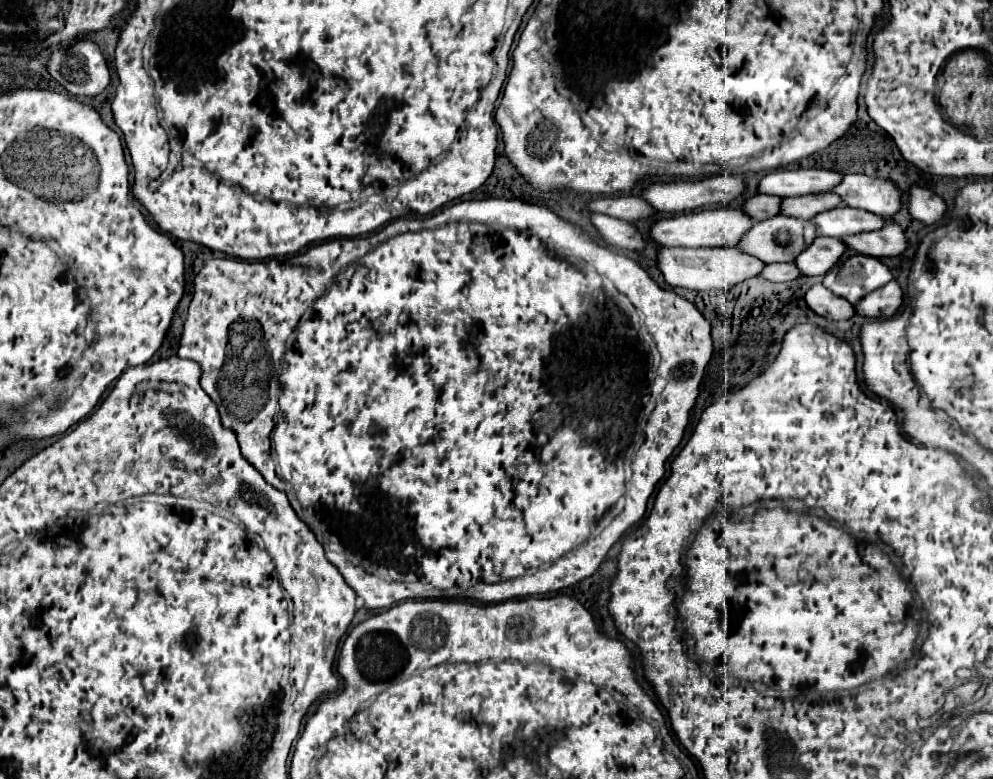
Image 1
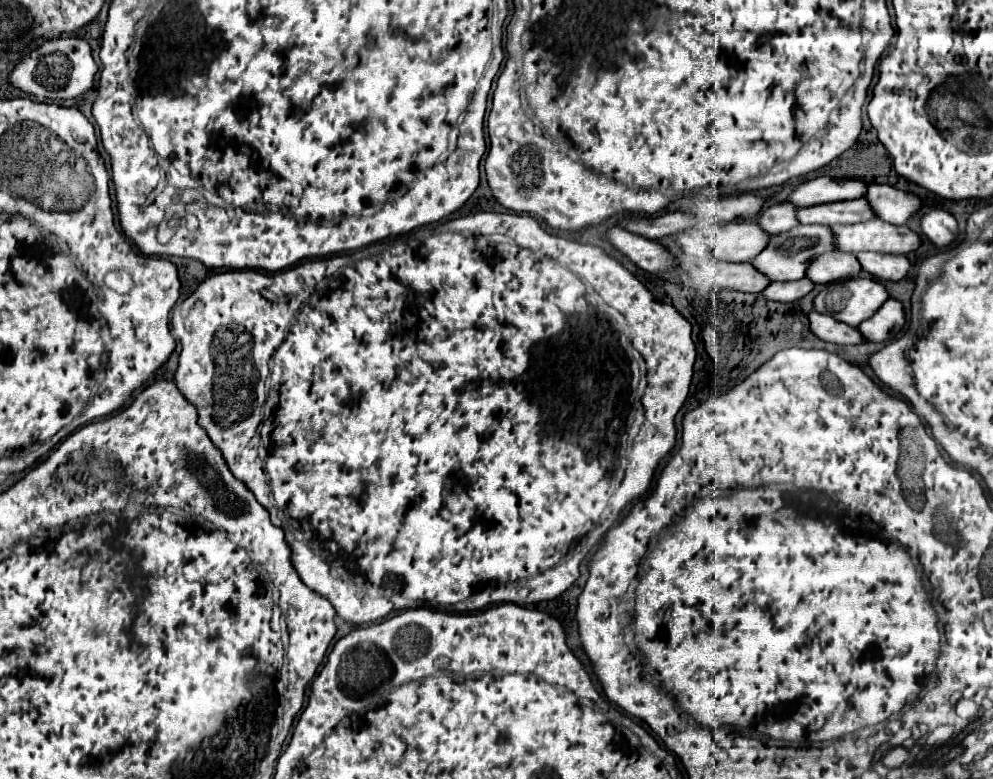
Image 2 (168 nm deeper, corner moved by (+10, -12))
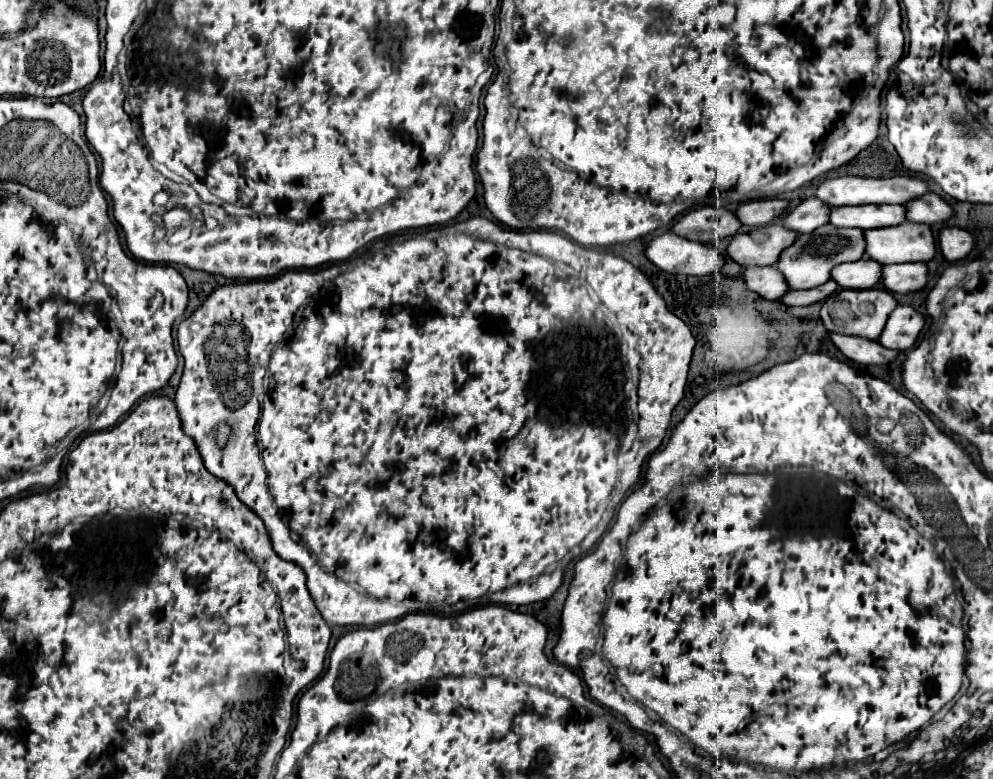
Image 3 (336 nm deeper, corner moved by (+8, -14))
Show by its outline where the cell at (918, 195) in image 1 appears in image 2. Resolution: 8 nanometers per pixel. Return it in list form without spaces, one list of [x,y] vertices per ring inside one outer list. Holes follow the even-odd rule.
[[[930,210],[922,218],[922,232],[930,238],[932,244],[936,244],[938,248],[944,248],[954,242],[958,234],[958,222],[946,210]]]

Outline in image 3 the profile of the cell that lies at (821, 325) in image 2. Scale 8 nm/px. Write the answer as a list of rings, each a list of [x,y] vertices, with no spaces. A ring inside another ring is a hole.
[[[830,334],[832,344],[850,360],[860,362],[860,364],[888,364],[898,352],[880,346],[874,340],[864,340],[864,338],[856,338],[856,336],[848,336],[848,334]]]

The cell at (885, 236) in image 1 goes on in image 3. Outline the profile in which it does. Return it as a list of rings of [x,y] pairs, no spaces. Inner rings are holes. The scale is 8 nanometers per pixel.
[[[890,264],[882,266],[882,284],[888,292],[916,292],[928,282],[926,264]]]

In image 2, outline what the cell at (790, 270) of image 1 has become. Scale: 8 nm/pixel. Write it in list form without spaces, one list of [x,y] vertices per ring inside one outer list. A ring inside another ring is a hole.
[[[802,278],[798,282],[772,282],[762,294],[774,302],[794,302],[812,292],[814,286],[816,284],[808,278]]]

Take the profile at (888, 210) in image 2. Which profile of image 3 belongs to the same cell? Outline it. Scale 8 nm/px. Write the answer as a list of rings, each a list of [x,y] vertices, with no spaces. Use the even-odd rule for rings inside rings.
[[[934,192],[912,198],[904,204],[906,220],[916,224],[938,224],[946,222],[952,216],[952,208]]]

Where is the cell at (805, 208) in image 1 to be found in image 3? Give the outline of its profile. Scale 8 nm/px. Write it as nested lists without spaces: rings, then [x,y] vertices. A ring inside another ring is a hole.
[[[864,204],[830,210],[830,224],[836,228],[886,228],[904,222],[904,206],[900,204]]]

